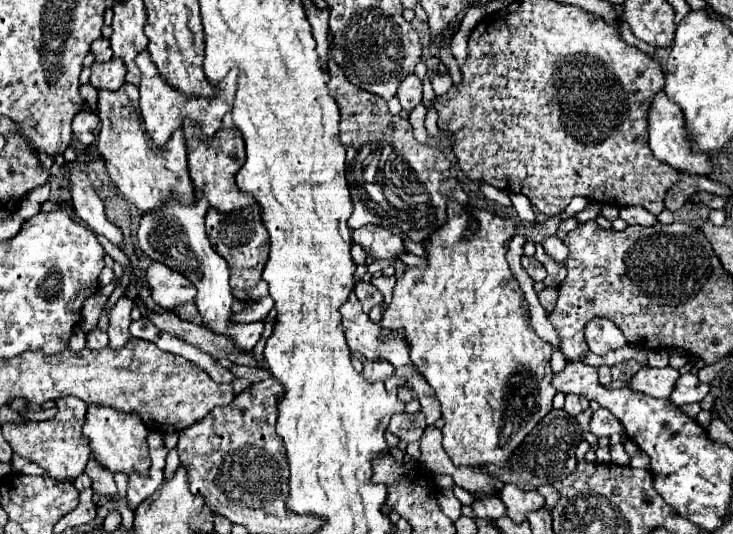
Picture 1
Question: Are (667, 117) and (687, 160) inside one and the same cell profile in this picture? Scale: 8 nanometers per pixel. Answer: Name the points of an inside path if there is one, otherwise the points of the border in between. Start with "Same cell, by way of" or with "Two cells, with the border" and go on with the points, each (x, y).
Same cell, by way of (679, 138)

